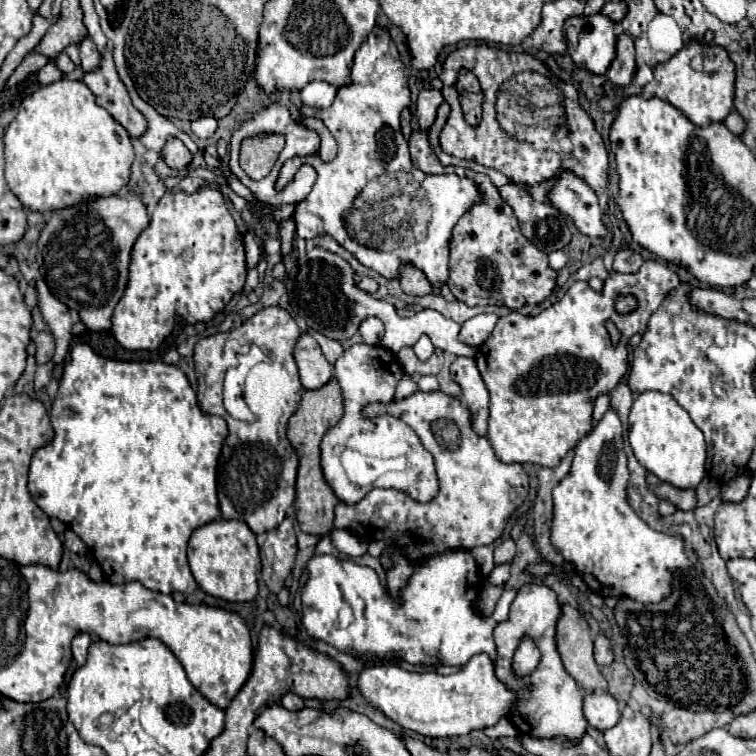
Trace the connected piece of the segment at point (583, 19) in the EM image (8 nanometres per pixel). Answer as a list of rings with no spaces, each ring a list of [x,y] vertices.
[[[575,16],[565,20],[567,52],[575,66],[591,72],[605,74],[615,58],[615,32],[607,16]]]

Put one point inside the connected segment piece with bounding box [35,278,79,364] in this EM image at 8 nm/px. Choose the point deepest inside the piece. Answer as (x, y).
(60, 319)

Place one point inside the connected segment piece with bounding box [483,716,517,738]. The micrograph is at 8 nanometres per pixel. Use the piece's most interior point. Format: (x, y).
(503, 728)

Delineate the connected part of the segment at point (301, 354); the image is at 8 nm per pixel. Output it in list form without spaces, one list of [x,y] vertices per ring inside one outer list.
[[[307,332],[301,334],[295,346],[295,362],[299,366],[301,384],[305,390],[317,390],[333,378],[331,364],[325,360],[317,340]]]

